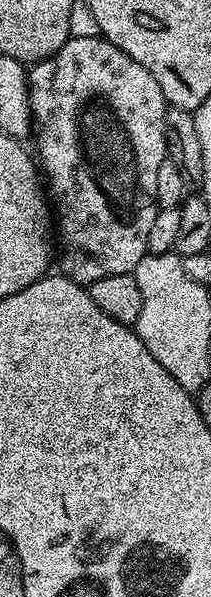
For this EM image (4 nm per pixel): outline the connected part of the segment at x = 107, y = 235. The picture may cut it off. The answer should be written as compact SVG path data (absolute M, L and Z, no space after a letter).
M76 37L69 38L66 44L63 45L52 57L41 59L39 63L33 64L28 71L28 82L30 84L30 114L33 122L36 124L36 135L38 131L38 155L36 151L36 159L40 164L41 174L44 176L45 186L48 188L49 198L52 200L53 210L56 212L56 239L62 242L62 267L60 267L61 274L65 275L67 279L71 279L74 283L89 285L100 281L100 277L116 277L117 275L129 275L134 272L137 263L146 256L148 245L148 232L152 229L152 221L156 221L158 212L160 210L158 205L158 198L156 197L156 172L160 170L160 165L167 159L166 153L166 130L164 129L164 121L166 120L166 108L168 106L164 93L160 89L160 85L156 85L156 77L152 77L152 73L148 73L148 69L144 69L144 65L140 65L136 61L132 61L132 57L128 57L120 49L116 49L116 45L112 45L106 39L101 37Z

